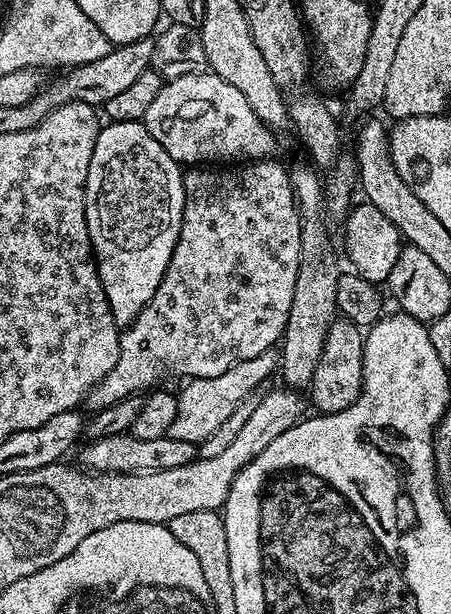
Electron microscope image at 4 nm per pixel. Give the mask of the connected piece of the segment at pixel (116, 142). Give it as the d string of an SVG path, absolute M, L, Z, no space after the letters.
M107 122L99 130L92 153L92 165L88 165L86 220L92 254L98 264L98 276L119 329L129 327L140 309L152 301L152 293L160 289L160 281L168 269L172 249L182 228L182 210L186 200L182 172L183 168L172 157L168 157L166 150L150 136L141 122Z

